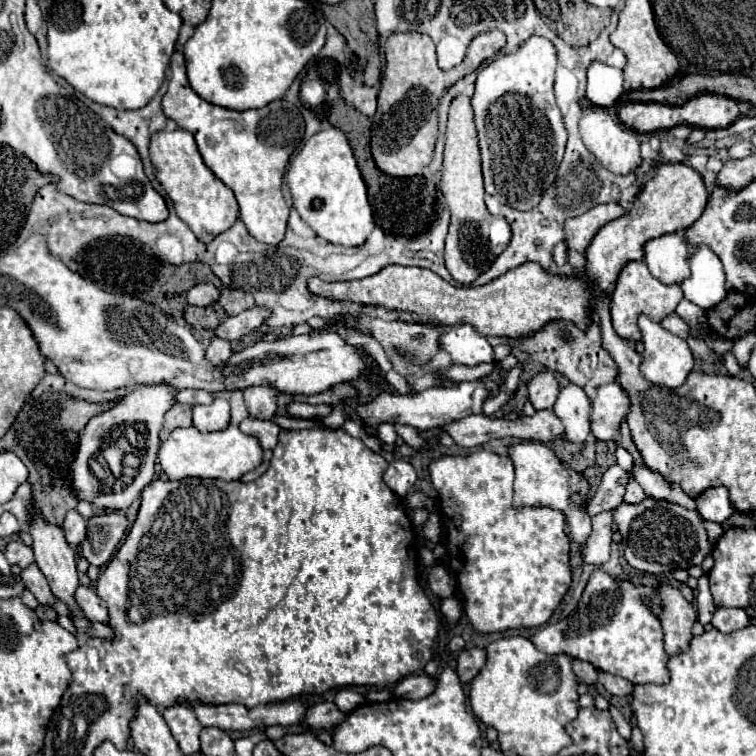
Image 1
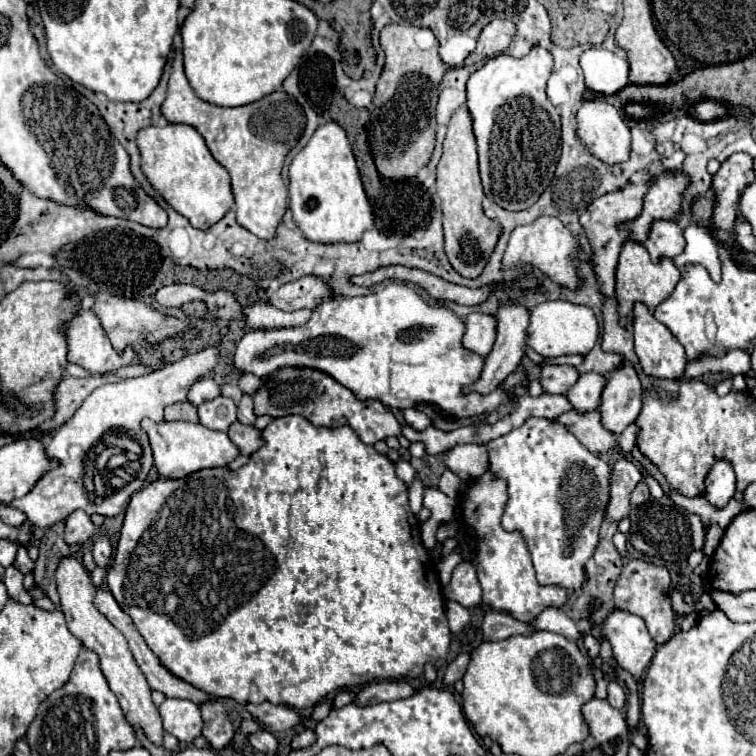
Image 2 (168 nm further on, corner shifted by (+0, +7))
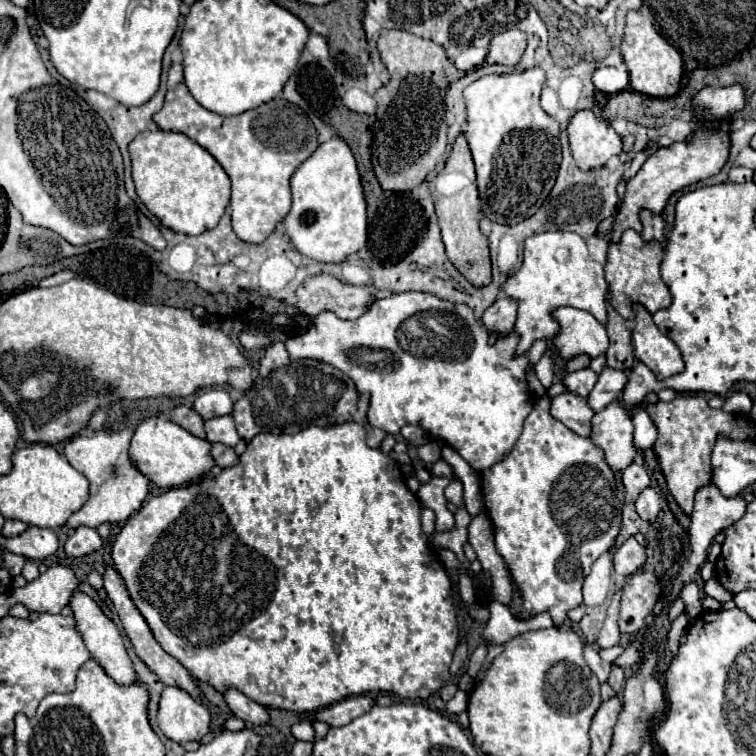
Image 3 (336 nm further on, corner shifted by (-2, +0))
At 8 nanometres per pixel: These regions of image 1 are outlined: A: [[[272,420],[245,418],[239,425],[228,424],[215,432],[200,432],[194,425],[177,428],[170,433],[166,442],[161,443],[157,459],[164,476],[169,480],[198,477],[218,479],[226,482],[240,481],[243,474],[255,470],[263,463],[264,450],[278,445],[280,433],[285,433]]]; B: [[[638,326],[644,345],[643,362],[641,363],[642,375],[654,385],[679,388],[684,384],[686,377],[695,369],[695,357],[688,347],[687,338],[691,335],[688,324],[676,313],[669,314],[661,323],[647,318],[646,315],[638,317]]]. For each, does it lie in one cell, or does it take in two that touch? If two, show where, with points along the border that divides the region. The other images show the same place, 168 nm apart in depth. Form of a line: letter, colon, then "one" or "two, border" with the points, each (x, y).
A: two, border (239, 425), (243, 431), (251, 433), (264, 449)
B: two, border (661, 323), (665, 329), (685, 339)

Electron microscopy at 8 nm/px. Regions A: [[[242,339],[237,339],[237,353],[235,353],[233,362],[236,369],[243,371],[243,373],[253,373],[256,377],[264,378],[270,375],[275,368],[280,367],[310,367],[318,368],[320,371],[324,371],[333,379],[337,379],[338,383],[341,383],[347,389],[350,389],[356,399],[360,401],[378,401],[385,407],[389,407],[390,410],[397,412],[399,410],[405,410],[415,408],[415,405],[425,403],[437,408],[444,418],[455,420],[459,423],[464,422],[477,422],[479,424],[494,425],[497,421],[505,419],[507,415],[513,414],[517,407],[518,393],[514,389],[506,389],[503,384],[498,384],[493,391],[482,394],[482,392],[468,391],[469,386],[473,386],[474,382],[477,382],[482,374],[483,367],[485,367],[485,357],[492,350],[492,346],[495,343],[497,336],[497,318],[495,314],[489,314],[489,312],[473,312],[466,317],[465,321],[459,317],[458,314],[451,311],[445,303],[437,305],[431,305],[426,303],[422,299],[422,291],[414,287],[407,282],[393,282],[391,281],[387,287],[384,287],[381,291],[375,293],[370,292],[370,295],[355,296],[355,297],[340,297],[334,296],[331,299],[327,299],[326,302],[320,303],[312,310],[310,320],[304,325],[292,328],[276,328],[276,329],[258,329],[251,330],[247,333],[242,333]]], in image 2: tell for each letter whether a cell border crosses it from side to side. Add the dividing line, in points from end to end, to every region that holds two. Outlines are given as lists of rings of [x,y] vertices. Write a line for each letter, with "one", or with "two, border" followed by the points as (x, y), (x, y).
A: two, border (465, 321), (462, 343), (470, 350), (484, 357)

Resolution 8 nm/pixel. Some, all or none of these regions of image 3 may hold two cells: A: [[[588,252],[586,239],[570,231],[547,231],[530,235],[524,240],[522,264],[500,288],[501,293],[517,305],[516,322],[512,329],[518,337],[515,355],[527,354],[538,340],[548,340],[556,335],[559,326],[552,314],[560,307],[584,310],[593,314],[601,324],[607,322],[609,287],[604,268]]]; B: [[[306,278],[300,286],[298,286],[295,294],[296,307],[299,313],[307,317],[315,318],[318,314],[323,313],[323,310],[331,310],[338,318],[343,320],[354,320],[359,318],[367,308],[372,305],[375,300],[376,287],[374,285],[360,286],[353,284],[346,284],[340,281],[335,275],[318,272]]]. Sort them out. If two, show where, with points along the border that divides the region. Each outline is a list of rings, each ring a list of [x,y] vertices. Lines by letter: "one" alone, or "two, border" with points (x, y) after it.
A: one
B: one

